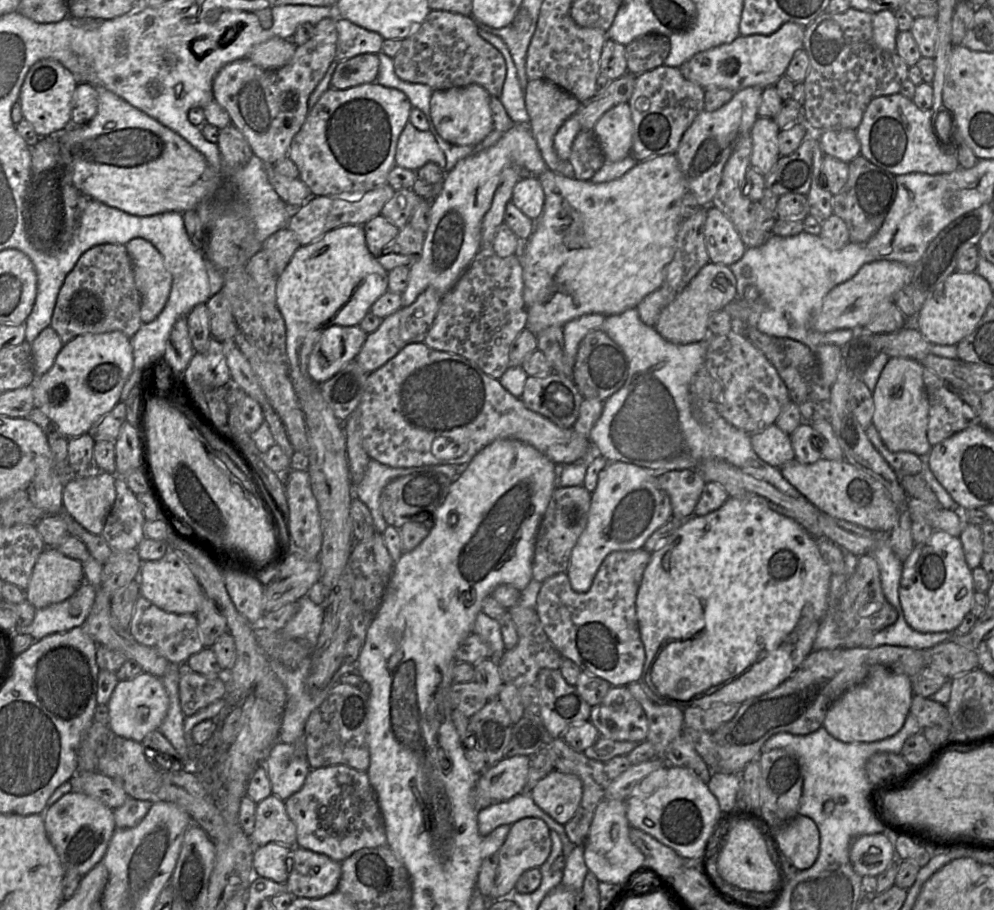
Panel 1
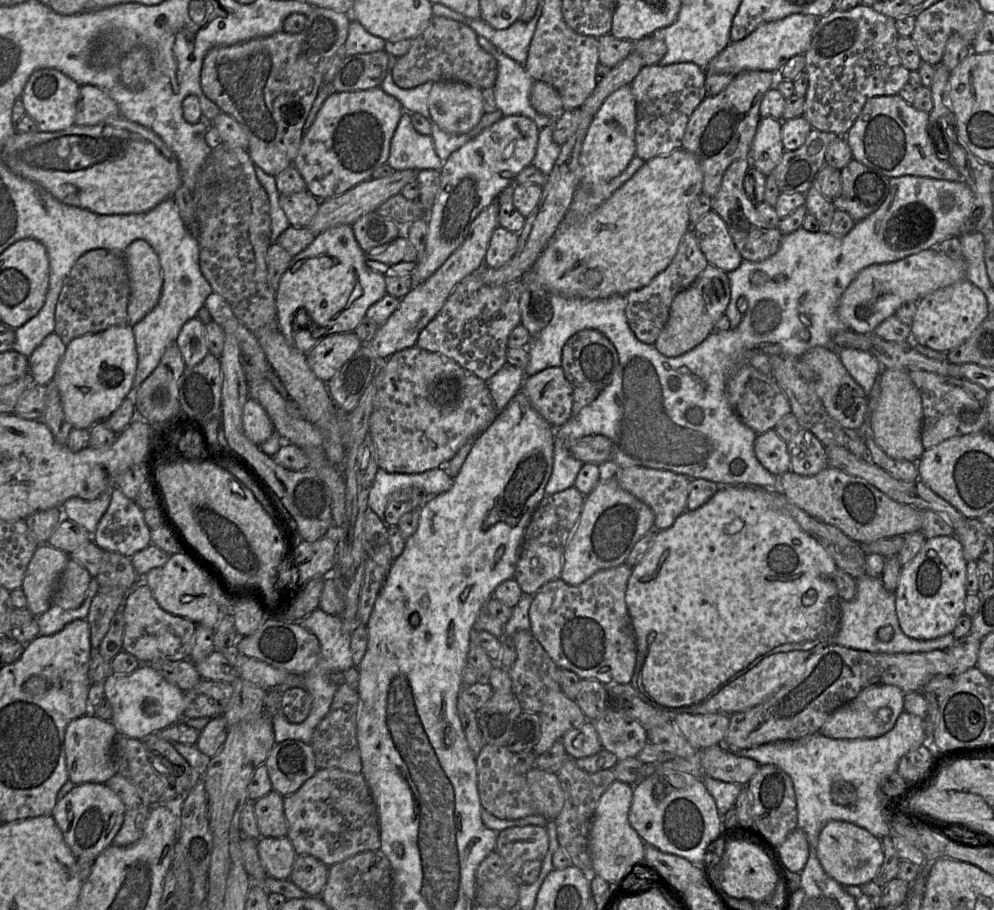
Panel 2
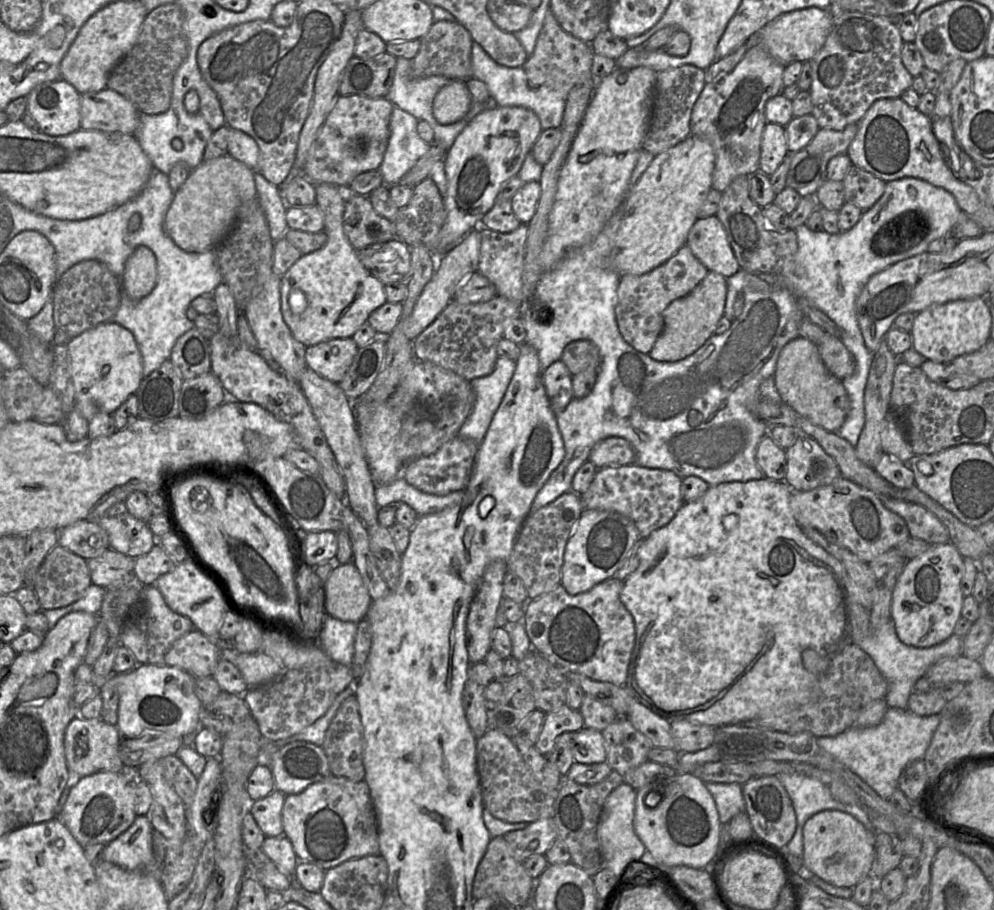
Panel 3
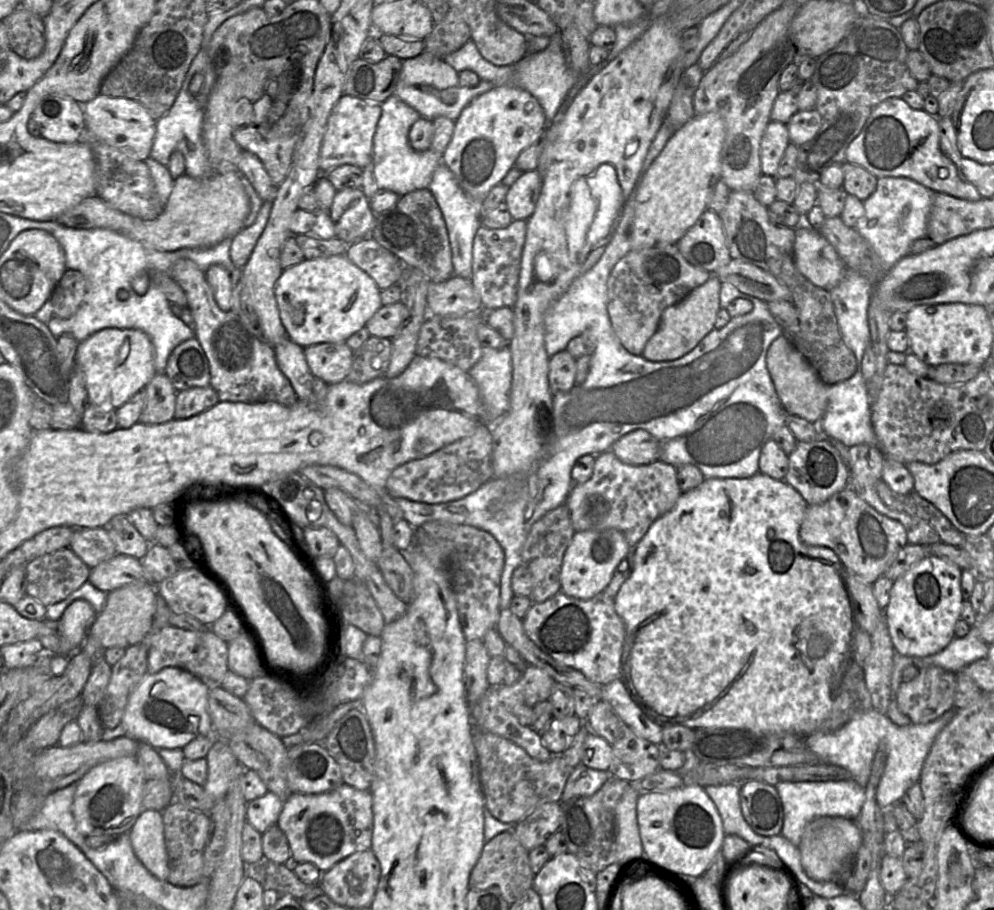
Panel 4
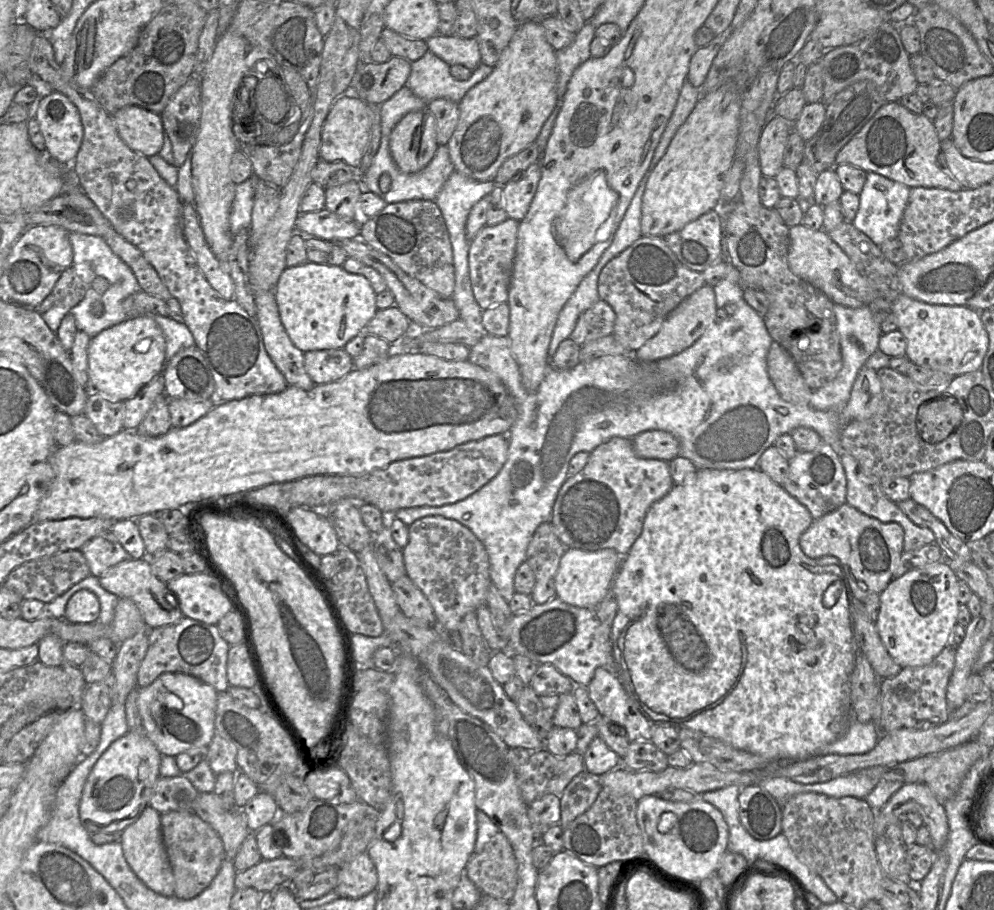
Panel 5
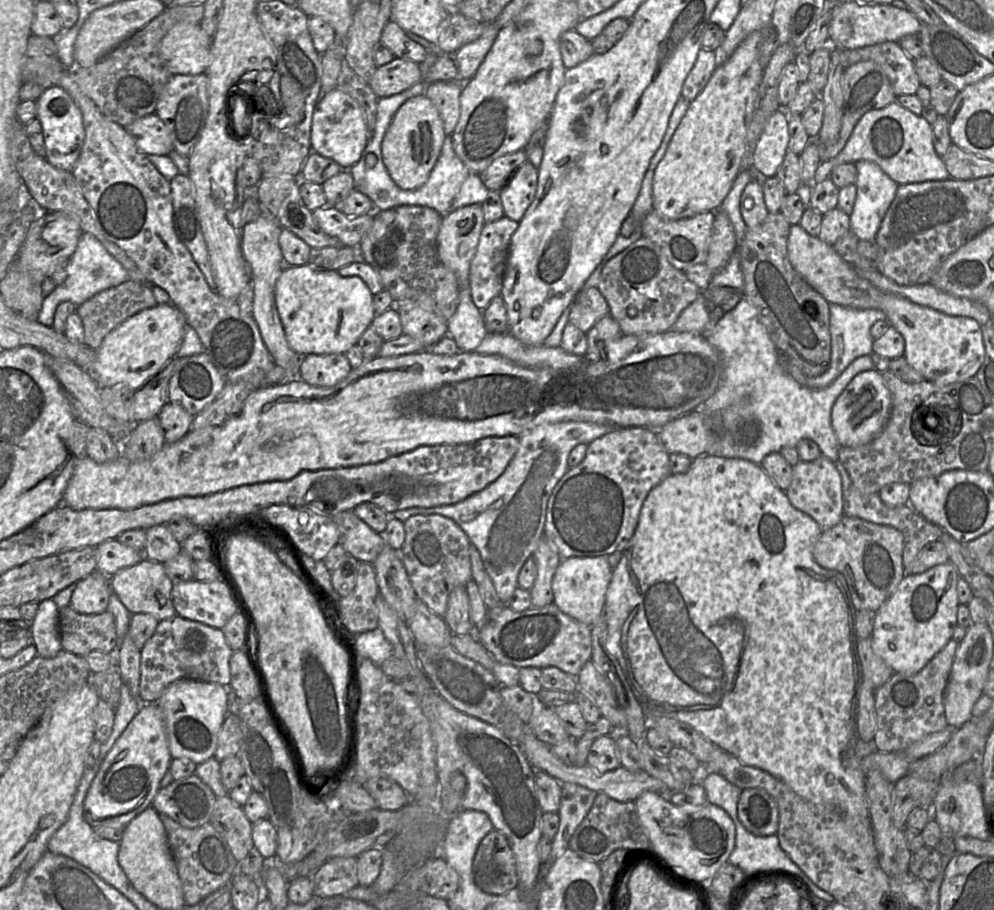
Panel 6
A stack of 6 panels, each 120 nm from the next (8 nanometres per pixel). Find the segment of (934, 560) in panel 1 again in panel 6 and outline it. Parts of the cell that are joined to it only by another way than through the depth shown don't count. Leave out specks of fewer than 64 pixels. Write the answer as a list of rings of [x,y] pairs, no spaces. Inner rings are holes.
[[[950,562],[920,574],[905,575],[895,592],[876,611],[872,649],[895,673],[918,673],[952,639],[957,626],[959,578],[956,567]]]

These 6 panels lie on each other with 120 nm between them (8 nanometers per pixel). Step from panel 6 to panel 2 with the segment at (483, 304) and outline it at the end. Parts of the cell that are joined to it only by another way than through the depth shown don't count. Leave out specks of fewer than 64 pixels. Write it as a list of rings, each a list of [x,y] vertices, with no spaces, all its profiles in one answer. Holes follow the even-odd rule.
[[[498,226],[493,231],[484,265],[499,268],[509,262],[515,255],[519,244],[519,234]]]

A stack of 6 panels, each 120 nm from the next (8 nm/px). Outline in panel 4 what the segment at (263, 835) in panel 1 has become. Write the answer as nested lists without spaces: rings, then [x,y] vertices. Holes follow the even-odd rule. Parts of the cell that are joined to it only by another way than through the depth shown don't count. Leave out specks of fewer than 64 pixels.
[[[268,791],[247,804],[247,822],[263,834],[268,828],[276,825],[283,802],[277,795]]]

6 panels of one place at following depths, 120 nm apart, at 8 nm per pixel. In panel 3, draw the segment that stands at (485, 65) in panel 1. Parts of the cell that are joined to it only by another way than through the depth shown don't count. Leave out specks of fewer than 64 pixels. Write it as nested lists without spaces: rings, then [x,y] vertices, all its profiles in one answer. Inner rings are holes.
[[[458,21],[434,22],[428,33],[420,39],[418,53],[410,60],[410,76],[413,78],[444,76],[453,80],[466,81],[472,77],[472,43],[469,31]]]

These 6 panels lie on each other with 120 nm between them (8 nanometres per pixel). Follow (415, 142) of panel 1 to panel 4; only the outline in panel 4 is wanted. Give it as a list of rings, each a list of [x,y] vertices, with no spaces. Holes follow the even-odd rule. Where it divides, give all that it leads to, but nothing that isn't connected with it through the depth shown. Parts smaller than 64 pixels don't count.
[[[394,94],[381,104],[381,116],[374,136],[372,153],[374,174],[380,190],[403,196],[429,187],[434,171],[442,163],[443,155],[431,149],[418,152],[411,147],[409,130],[420,117],[415,109]]]

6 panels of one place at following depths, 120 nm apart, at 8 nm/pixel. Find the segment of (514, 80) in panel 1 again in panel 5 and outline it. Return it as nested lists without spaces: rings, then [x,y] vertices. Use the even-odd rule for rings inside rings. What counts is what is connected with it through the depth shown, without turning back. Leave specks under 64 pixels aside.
[[[586,22],[581,30],[575,34],[570,45],[556,51],[558,99],[563,98],[574,71],[591,57],[590,44],[594,38],[595,27]],[[436,34],[426,43],[428,50],[448,65],[462,65],[473,71],[482,63],[476,38]]]

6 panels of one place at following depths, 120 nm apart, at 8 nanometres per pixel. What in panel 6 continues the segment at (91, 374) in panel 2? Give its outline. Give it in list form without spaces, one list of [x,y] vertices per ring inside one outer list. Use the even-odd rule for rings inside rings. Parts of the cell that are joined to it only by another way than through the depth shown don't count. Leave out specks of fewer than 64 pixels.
[[[173,303],[146,308],[110,331],[98,347],[93,377],[100,387],[123,383],[139,390],[174,358],[183,341],[185,315]]]

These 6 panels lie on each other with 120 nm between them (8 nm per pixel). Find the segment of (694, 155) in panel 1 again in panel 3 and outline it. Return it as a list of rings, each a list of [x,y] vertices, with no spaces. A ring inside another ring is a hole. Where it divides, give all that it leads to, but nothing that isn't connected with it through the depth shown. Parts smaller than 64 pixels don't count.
[[[755,45],[747,50],[733,71],[704,85],[692,109],[690,130],[691,135],[708,141],[713,147],[715,153],[713,189],[722,193],[736,177],[750,175],[759,170],[761,139],[767,123],[765,105],[770,98],[782,92],[784,70],[785,66],[774,60],[761,45]]]

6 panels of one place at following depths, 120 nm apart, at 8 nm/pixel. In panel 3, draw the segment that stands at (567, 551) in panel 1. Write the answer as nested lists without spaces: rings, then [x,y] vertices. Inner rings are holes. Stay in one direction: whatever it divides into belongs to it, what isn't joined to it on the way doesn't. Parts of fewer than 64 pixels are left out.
[[[570,490],[526,518],[507,561],[509,571],[522,580],[529,599],[535,599],[561,585],[566,544],[583,512],[581,496]]]

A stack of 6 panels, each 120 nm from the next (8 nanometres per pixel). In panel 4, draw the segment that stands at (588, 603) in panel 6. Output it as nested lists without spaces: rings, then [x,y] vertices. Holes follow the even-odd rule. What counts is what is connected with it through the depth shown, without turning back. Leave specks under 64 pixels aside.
[[[616,529],[575,532],[563,557],[561,591],[567,596],[581,600],[595,597],[608,587],[615,569],[630,550],[625,536]]]

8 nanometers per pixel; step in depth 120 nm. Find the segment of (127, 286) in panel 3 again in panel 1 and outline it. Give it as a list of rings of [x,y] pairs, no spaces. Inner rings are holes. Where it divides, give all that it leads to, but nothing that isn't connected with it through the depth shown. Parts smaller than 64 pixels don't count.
[[[133,238],[125,249],[133,266],[136,288],[141,298],[142,323],[153,321],[163,310],[172,286],[172,276],[156,248],[143,238]]]

